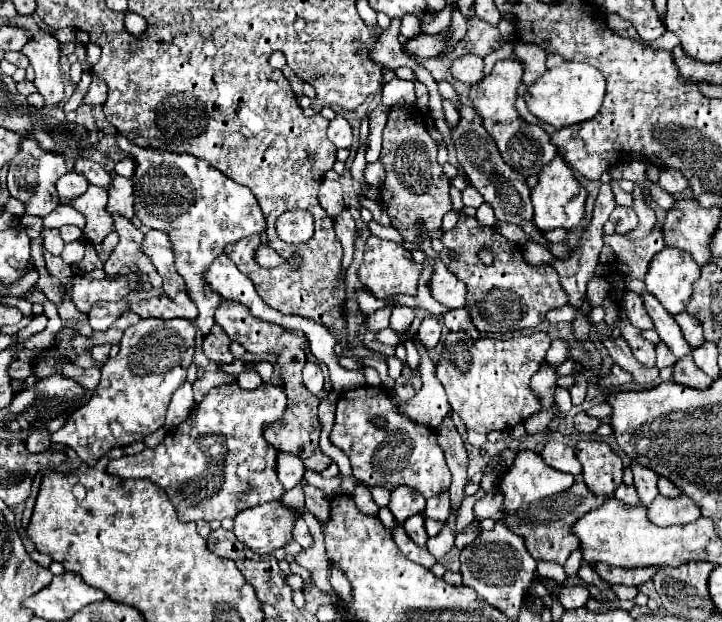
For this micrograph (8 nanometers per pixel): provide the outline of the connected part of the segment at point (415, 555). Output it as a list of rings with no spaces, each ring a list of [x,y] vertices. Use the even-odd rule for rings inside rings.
[[[395,522],[395,526],[393,526],[393,540],[409,560],[413,560],[425,568],[431,568],[435,564],[435,558],[429,554],[429,550],[425,546],[411,542],[411,538],[407,538],[407,532],[403,530],[403,524],[399,524],[399,522]]]

